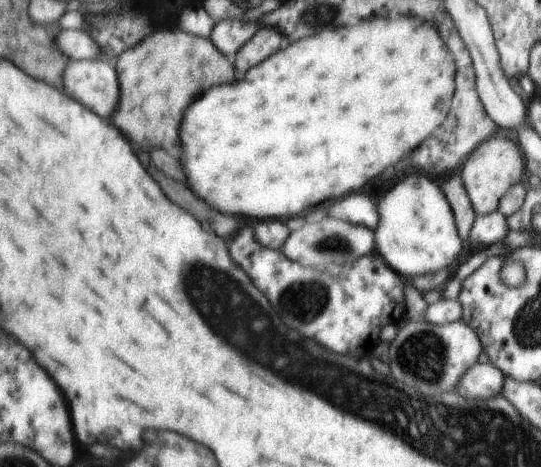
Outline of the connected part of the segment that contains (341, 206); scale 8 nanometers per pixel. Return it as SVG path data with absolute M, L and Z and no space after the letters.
M362 193L338 199L334 207L327 207L327 209L330 218L359 224L370 228L372 232L378 228L379 214L376 203L372 203L372 199L368 199Z

